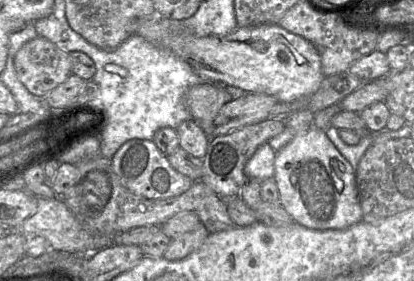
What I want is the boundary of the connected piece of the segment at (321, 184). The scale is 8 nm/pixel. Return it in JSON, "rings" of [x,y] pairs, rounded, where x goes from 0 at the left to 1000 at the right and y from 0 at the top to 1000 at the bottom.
{"rings":[[[751,452],[667,541],[662,641],[676,726],[710,790],[758,819],[829,819],[874,786],[857,609],[783,463]]]}

